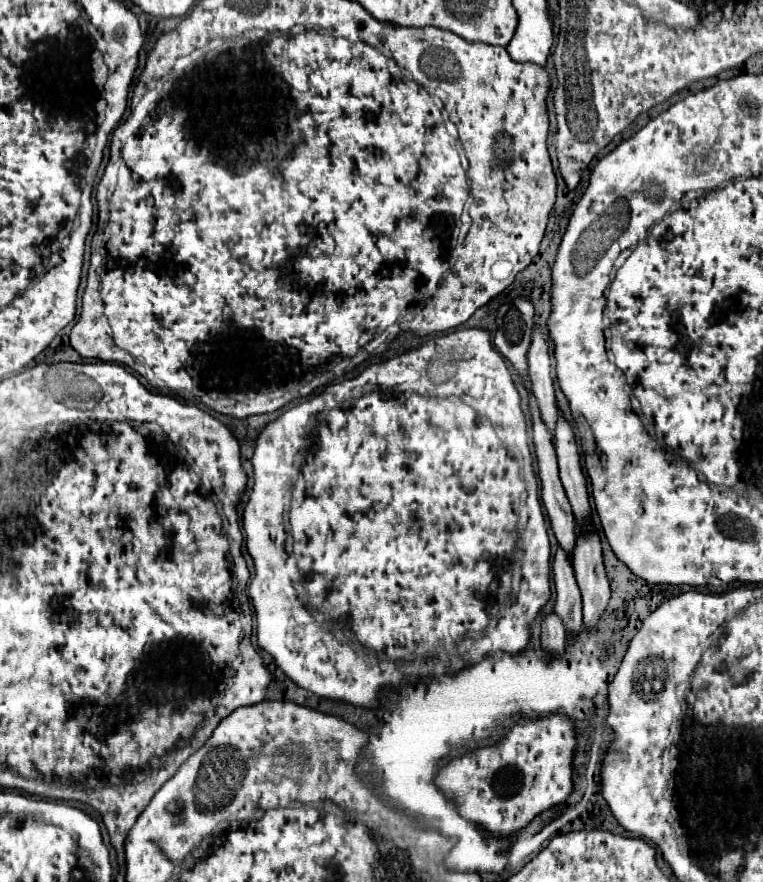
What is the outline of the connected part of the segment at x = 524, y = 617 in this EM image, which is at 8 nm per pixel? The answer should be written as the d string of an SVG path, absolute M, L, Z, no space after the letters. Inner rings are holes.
M462 328L462 330L456 330L456 332L448 332L448 334L440 336L440 338L430 338L430 340L422 342L422 344L420 344L420 346L416 346L416 348L408 348L408 350L404 350L402 354L396 354L394 358L386 358L386 360L380 360L380 362L368 364L368 366L362 370L362 374L360 374L360 376L356 376L356 378L352 378L352 380L344 380L344 382L338 382L338 384L330 384L330 386L326 386L326 388L324 388L324 392L322 392L318 398L312 398L312 402L310 402L309 405L306 402L300 402L300 404L292 406L290 410L286 410L284 414L280 414L276 420L268 422L268 424L260 430L260 434L258 434L258 438L256 438L256 442L254 442L254 452L252 452L252 470L254 470L254 484L252 484L252 490L250 490L248 502L246 502L246 506L244 506L242 526L244 526L244 532L246 532L246 548L248 548L250 556L252 556L254 570L256 570L256 574L254 574L254 578L252 578L252 582L250 582L248 594L250 594L250 598L252 598L254 608L256 608L256 622L258 622L258 646L260 646L266 654L270 654L270 656L274 658L276 666L278 666L278 668L282 668L282 670L284 670L284 674L286 674L292 682L296 682L300 688L304 688L304 690L308 690L308 692L312 692L312 694L316 694L316 696L320 696L320 698L342 700L342 702L348 702L348 704L354 704L354 706L372 708L372 710L374 710L374 708L378 708L378 704L380 704L380 690L396 688L396 686L404 684L404 682L406 682L406 678L440 678L440 676L444 676L444 674L456 674L456 672L460 672L460 670L468 668L470 664L474 664L474 660L472 660L472 658L478 654L478 650L480 650L480 648L478 648L478 646L454 646L454 644L456 644L456 640L458 640L458 638L464 638L464 636L472 636L472 638L476 638L476 636L478 636L484 628L488 628L488 626L490 626L490 620L492 620L492 618L490 618L490 608L494 608L496 604L498 604L498 606L503 606L502 611L499 613L500 620L498 620L498 624L496 624L496 628L494 628L494 630L488 630L488 632L484 634L484 640L486 640L486 636L488 636L488 640L492 640L492 646L528 646L528 644L530 644L530 636L532 636L530 626L532 626L532 622L536 620L536 616L540 616L540 614L542 614L542 608L544 608L544 606L548 604L548 600L550 600L550 538L548 538L548 530L546 530L546 522L544 522L544 514L542 514L538 478L535 471L532 470L532 456L530 456L530 448L528 448L526 418L524 418L524 412L522 412L522 408L520 408L520 394L518 394L518 390L516 390L516 384L514 384L514 380L512 380L512 374L510 374L510 372L508 372L508 368L506 368L504 356L502 356L502 354L494 348L494 344L492 344L492 336L490 336L490 332L488 332L488 330L482 330L482 328ZM320 414L322 414L322 418L320 418L320 422L318 422L318 430L316 430L316 434L314 434L314 436L312 436L312 440L310 440L310 456L306 458L306 464L302 466L302 470L300 470L300 474L298 474L298 480L296 480L296 486L294 486L294 490L292 490L292 476L290 476L292 456L300 450L300 446L304 444L304 439L308 438L310 432L310 420L312 418L311 416L319 416ZM288 506L290 506L288 520L290 520L290 532L292 532L292 540L294 540L294 556L296 556L296 560L298 560L298 566L296 566L296 560L294 560L292 556L288 556L288 552L286 552L286 548L284 548L284 544L286 544L284 518L286 518ZM298 568L300 568L300 574L302 574L300 584L302 584L302 588L306 590L306 596L308 596L308 606L310 606L312 610L322 612L328 620L344 620L344 622L346 622L346 626L350 628L352 636L356 638L356 642L360 642L362 646L350 646L350 644L346 646L346 644L338 642L338 640L334 638L334 634L332 634L332 632L326 632L326 630L324 630L324 626L326 626L326 624L314 624L314 622L312 622L312 614L310 614L310 610L306 608L306 604L304 604L304 602L300 602L298 592L296 592L296 588L292 586L292 582L296 582L296 580L298 580L296 576L300 576L300 574L298 574Z

